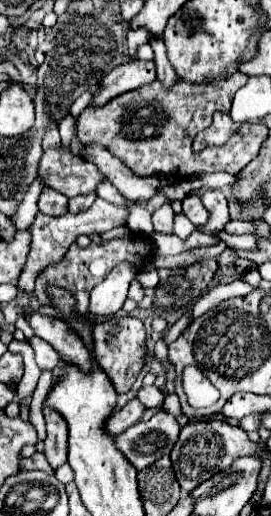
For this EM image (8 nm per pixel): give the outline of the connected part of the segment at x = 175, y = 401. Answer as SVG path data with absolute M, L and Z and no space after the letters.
M167 392L163 407L167 412L173 414L175 417L182 415L179 398L174 392Z

